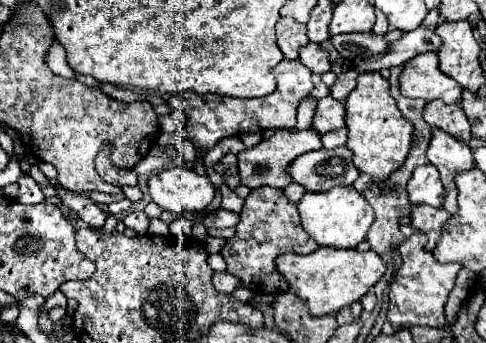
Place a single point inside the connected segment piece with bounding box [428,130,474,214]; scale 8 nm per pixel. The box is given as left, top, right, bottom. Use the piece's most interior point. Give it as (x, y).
(450, 156)

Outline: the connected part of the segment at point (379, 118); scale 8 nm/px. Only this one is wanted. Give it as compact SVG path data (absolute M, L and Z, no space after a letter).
M364 72L358 78L358 86L346 98L346 146L354 152L354 166L360 172L370 174L374 180L386 180L396 168L404 164L412 146L414 126L408 122L396 106L390 94L390 82L378 72Z

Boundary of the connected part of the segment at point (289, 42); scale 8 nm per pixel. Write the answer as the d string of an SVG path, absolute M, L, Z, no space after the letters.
M292 18L278 20L276 38L278 38L278 46L280 46L286 60L296 60L298 48L308 44L306 26L300 26L300 22L292 22Z

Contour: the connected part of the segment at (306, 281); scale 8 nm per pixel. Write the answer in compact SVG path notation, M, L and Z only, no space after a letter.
M320 246L312 254L282 254L276 258L278 270L290 284L290 290L306 300L314 316L336 314L340 308L358 302L386 272L386 262L374 250L336 250Z

